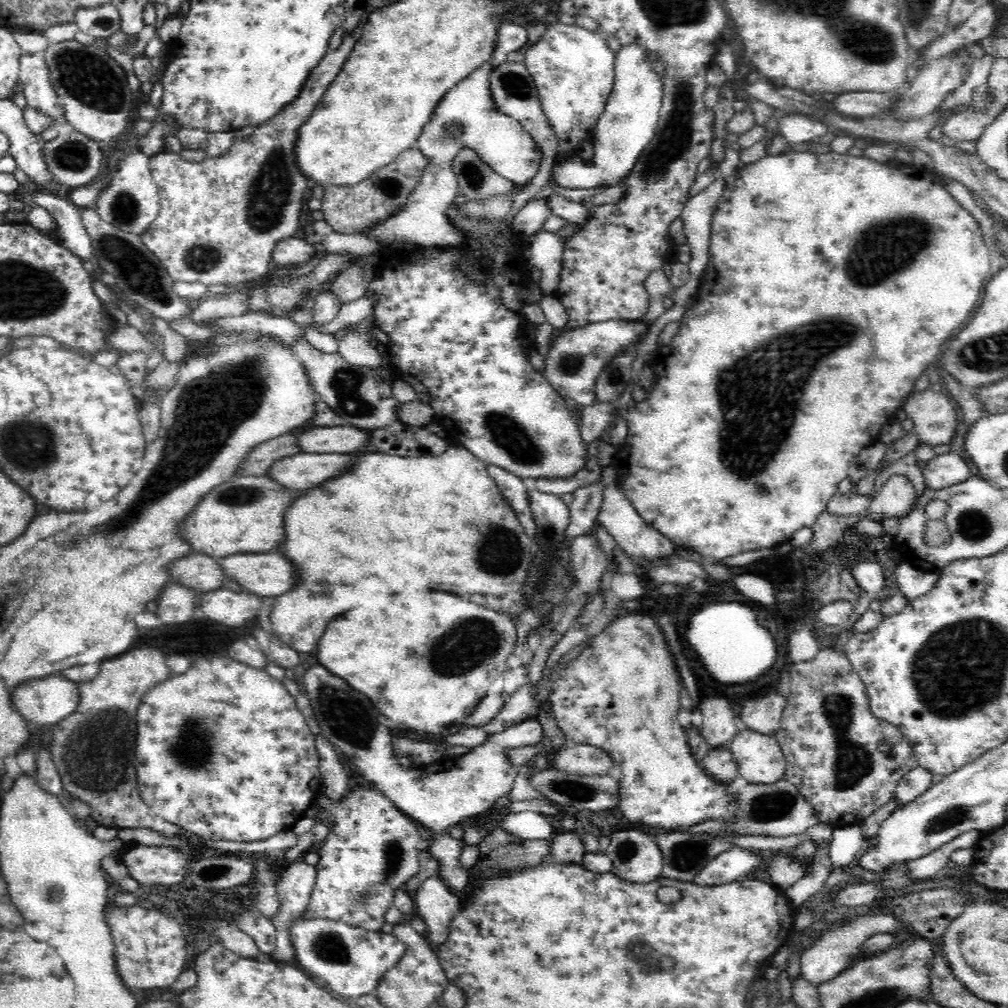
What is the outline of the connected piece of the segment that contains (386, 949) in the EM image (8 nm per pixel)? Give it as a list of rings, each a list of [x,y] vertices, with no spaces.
[[[296,917],[290,925],[289,933],[294,946],[295,956],[293,962],[300,969],[319,983],[328,985],[335,996],[348,996],[358,998],[362,994],[375,993],[381,976],[393,967],[406,952],[406,945],[400,943],[392,933],[384,931],[366,931],[357,929],[342,921],[324,919],[310,919],[310,917]]]

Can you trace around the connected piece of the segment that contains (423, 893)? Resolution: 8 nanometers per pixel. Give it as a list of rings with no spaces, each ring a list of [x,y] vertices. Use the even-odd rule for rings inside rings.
[[[438,875],[426,878],[418,890],[420,895],[415,898],[415,905],[418,914],[426,921],[428,940],[433,945],[442,944],[448,938],[450,921],[458,912],[460,898],[449,892]]]

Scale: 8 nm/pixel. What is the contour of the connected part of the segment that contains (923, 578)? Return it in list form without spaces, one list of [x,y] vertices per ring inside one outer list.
[[[904,561],[897,562],[894,574],[896,574],[899,592],[906,595],[908,600],[924,593],[928,594],[939,577],[939,573],[935,570],[919,569]]]

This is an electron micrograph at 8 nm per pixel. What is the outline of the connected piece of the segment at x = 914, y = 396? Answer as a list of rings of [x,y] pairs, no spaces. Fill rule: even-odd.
[[[913,391],[902,404],[908,417],[913,420],[913,431],[921,442],[936,446],[954,438],[958,418],[954,404],[940,392]]]

